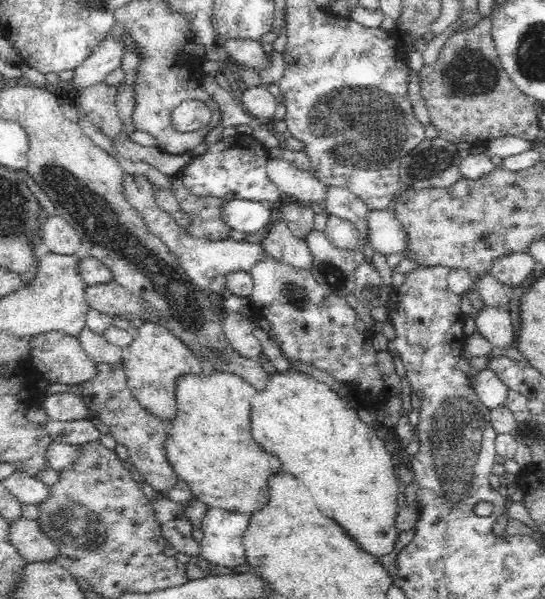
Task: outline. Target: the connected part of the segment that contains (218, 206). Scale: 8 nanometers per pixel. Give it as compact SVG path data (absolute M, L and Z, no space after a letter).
M178 175L173 176L171 192L177 199L180 211L185 212L191 218L191 225L183 228L183 232L201 240L230 239L231 229L221 218L221 210L224 208L225 200L192 195Z

